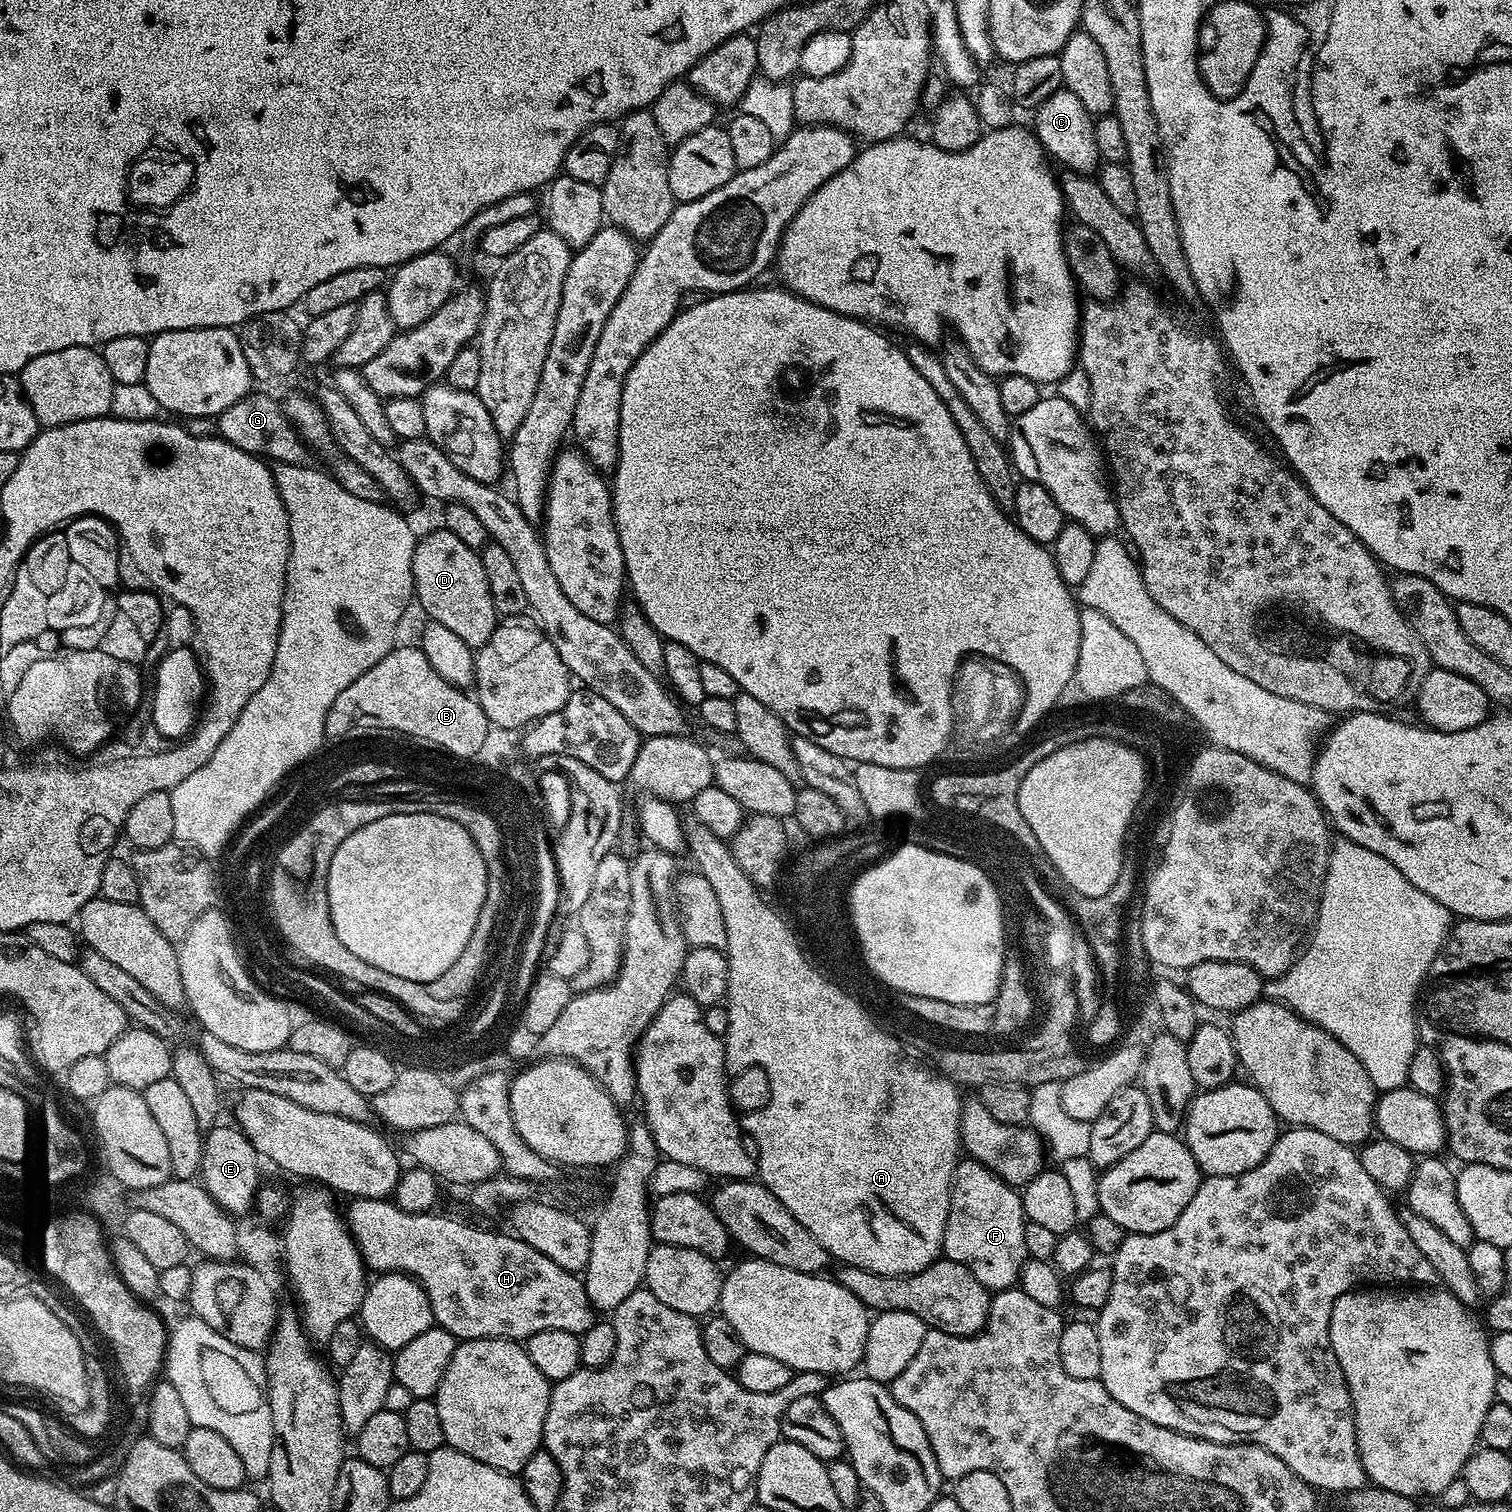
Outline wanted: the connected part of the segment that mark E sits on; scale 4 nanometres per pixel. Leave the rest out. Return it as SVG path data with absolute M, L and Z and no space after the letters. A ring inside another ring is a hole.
M217 1126L205 1135L204 1153L202 1154L204 1163L202 1184L229 1214L248 1211L251 1213L262 1187L262 1181L260 1181L262 1157L239 1127L231 1127Z

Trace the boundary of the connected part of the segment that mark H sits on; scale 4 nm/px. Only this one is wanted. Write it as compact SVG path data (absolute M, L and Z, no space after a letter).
M356 1198L351 1201L352 1204L346 1208L346 1223L352 1230L352 1237L356 1239L358 1250L364 1259L365 1269L373 1273L383 1274L386 1272L403 1272L406 1276L413 1276L414 1279L426 1290L430 1298L432 1307L432 1319L439 1327L444 1328L451 1336L456 1337L457 1341L461 1340L515 1340L523 1342L528 1337L538 1334L538 1330L566 1330L577 1334L590 1330L594 1323L594 1309L592 1303L586 1298L583 1279L577 1273L562 1270L562 1266L557 1266L546 1258L546 1254L538 1254L534 1246L530 1246L525 1240L520 1239L515 1234L504 1232L491 1232L488 1228L475 1228L472 1224L463 1224L460 1220L455 1220L452 1216L436 1216L435 1211L423 1212L422 1214L410 1214L402 1210L391 1199L382 1200L365 1200Z

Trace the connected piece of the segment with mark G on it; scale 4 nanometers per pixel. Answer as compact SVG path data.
M249 391L248 395L238 398L234 406L222 410L218 417L218 432L234 446L247 452L255 452L261 458L279 464L303 464L309 458L309 445L296 431L291 420L284 412L284 405L278 399L264 392Z

